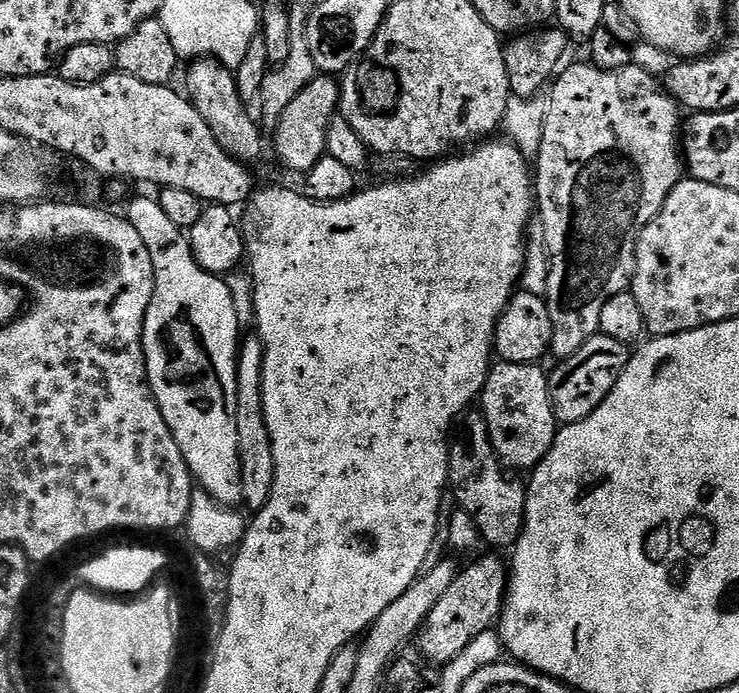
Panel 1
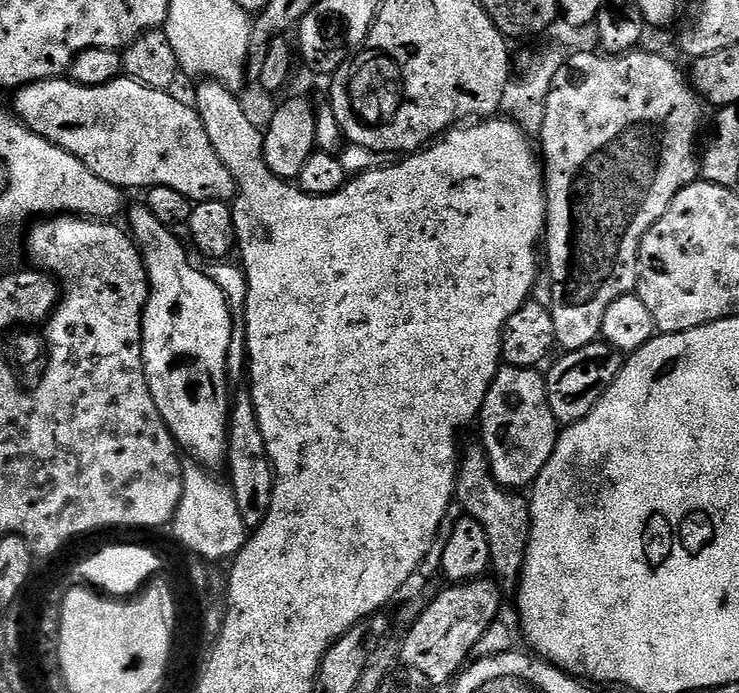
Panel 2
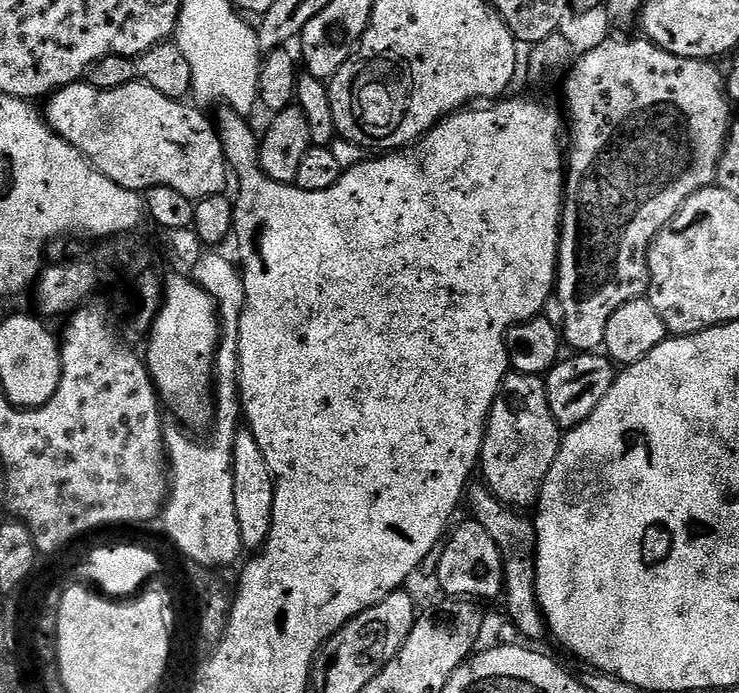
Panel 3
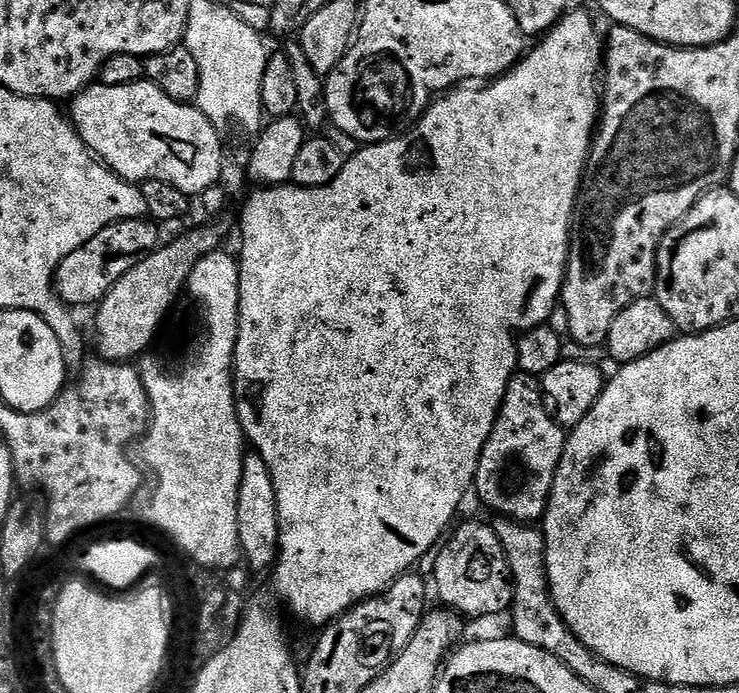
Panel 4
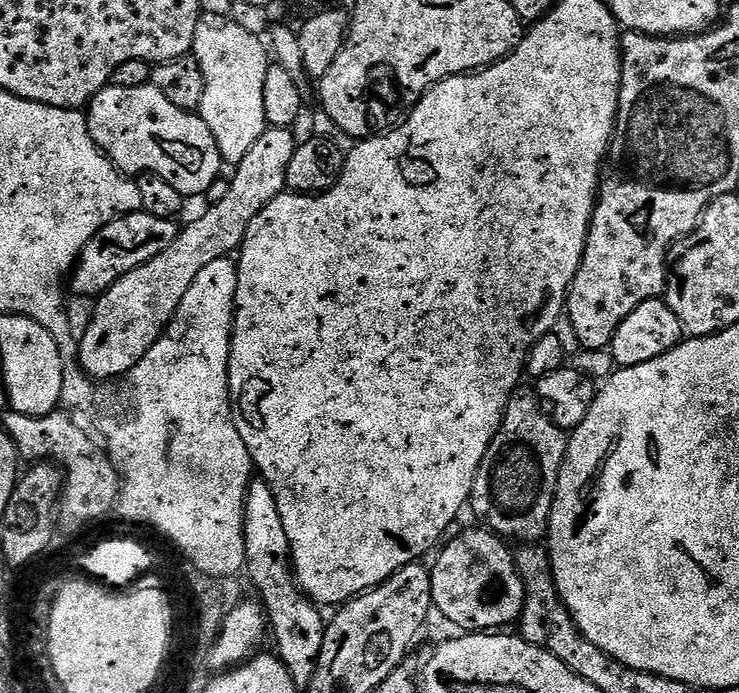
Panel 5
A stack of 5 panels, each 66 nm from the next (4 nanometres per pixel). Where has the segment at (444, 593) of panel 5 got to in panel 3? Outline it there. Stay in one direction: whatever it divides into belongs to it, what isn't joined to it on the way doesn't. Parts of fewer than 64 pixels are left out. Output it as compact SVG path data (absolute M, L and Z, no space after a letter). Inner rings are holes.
M468 518L465 524L458 524L443 541L439 553L441 556L436 564L436 576L440 579L441 586L452 598L467 598L473 602L485 602L484 600L492 600L495 596L497 599L504 590L504 563L494 538L486 534L486 530L475 518Z

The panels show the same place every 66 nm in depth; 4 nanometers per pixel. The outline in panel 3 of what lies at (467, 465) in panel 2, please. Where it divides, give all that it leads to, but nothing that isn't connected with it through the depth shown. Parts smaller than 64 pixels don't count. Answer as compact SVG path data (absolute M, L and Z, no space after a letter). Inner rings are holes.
M476 482L467 489L467 503L472 503L471 515L494 538L504 563L504 590L502 601L508 607L507 619L520 632L521 637L528 642L540 640L549 635L548 625L536 597L536 526L528 520L523 511L517 510L511 504L504 504L492 495L492 491L483 483Z

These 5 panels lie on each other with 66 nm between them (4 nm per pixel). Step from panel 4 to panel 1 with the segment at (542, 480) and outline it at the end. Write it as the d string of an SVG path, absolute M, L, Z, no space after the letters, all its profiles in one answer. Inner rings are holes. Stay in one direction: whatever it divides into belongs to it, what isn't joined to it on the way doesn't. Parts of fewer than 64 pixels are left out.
M496 362L488 371L486 386L478 397L478 408L484 417L490 442L494 446L501 465L505 469L525 468L531 470L541 464L552 449L558 431L558 421L552 409L552 399L548 389L549 373L543 372L540 364L519 364L518 362Z

